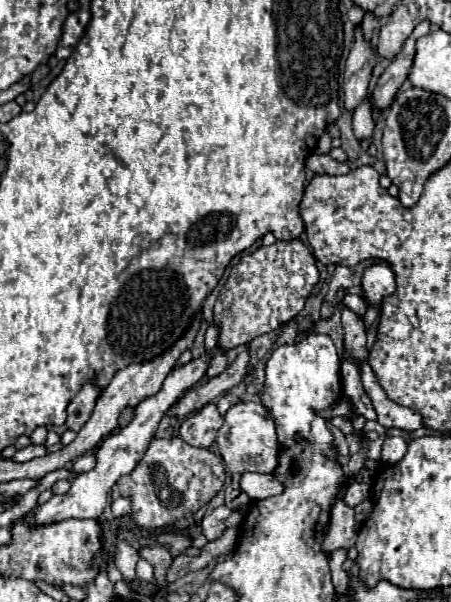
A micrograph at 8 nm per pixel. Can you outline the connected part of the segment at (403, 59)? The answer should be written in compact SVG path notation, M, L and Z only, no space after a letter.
M430 22L418 24L414 28L414 32L410 34L410 38L404 42L404 48L400 50L400 54L392 60L392 64L378 78L378 84L376 84L376 88L372 90L372 96L370 96L370 102L372 102L374 108L386 110L392 104L398 88L408 78L408 72L410 72L410 66L412 66L412 60L414 60L414 50L416 50L414 44L422 34L428 34L428 32L430 32Z

